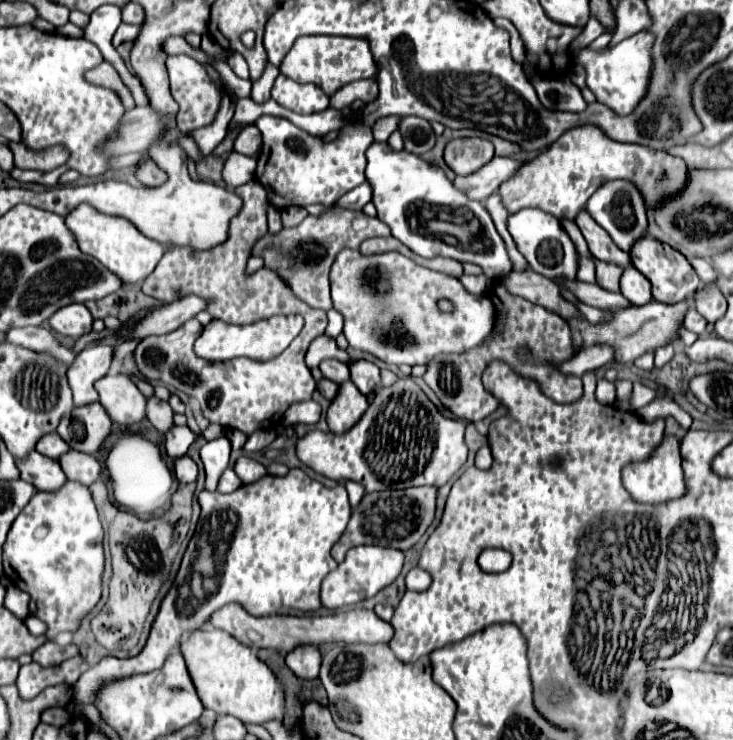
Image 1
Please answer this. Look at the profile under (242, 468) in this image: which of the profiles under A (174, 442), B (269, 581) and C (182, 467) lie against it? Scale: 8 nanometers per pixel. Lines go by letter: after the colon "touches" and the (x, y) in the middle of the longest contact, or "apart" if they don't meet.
A: apart
B: touches (255, 480)
C: apart

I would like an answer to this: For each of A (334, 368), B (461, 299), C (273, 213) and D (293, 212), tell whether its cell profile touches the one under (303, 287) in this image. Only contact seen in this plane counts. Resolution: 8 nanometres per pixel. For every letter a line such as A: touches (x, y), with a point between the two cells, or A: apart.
A: apart
B: touches (330, 271)
C: touches (276, 233)
D: touches (296, 226)

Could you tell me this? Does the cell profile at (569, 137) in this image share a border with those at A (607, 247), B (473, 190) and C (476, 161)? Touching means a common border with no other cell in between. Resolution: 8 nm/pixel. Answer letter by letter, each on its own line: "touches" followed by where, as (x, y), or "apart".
A: touches (578, 213)
B: touches (509, 176)
C: apart

